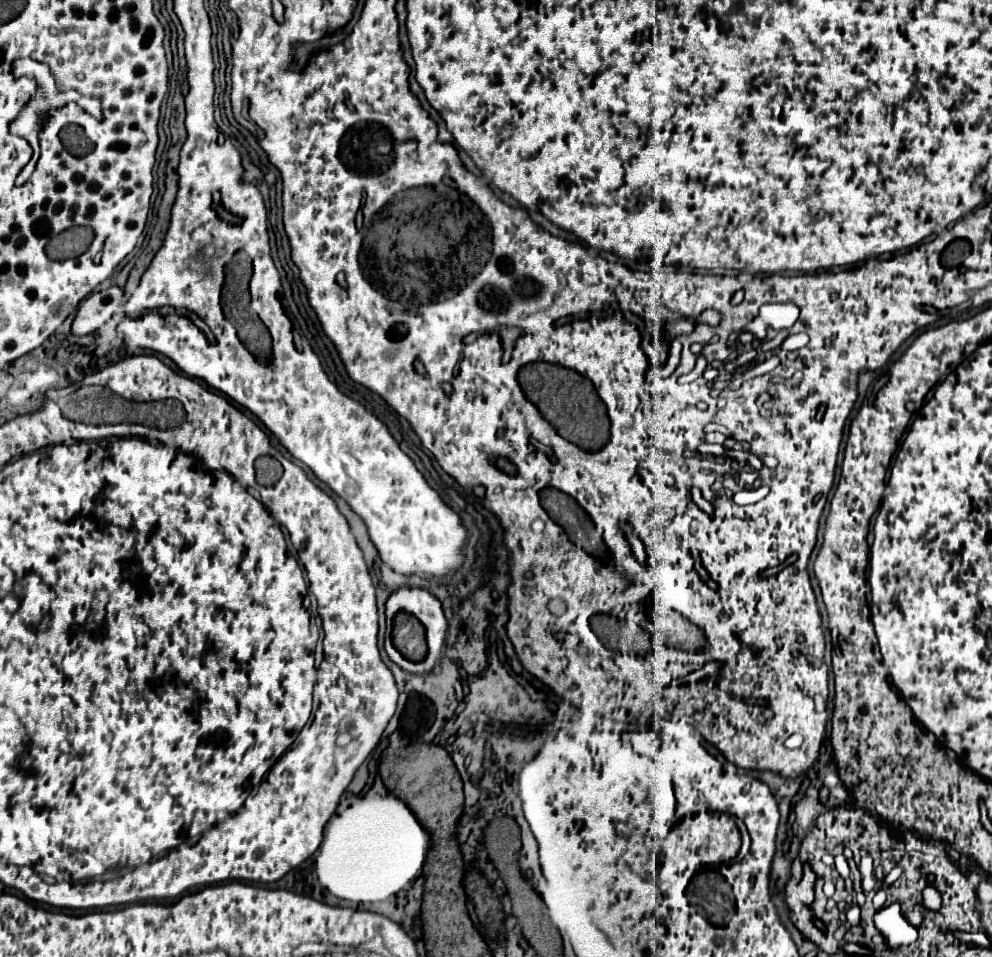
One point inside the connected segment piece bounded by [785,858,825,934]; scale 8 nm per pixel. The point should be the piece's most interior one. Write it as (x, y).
(799, 897)

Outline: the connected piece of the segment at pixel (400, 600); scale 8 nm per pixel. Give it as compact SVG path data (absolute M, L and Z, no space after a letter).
M401 588L397 592L393 592L387 600L387 620L389 624L393 622L393 618L399 614L399 612L407 612L411 616L415 616L427 630L427 646L429 646L429 654L423 662L409 662L405 660L393 646L387 646L385 644L385 652L389 654L389 658L399 666L403 668L405 672L411 672L411 674L429 674L441 660L443 656L443 650L445 650L445 636L447 636L447 620L445 620L445 614L443 614L443 608L441 608L441 602L429 594L427 590L421 590L421 588Z

